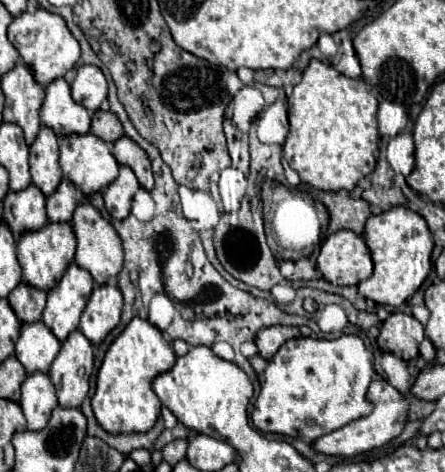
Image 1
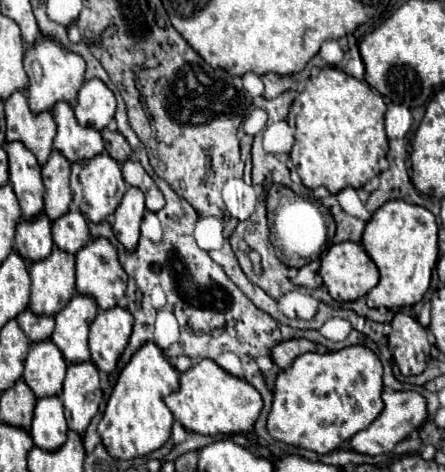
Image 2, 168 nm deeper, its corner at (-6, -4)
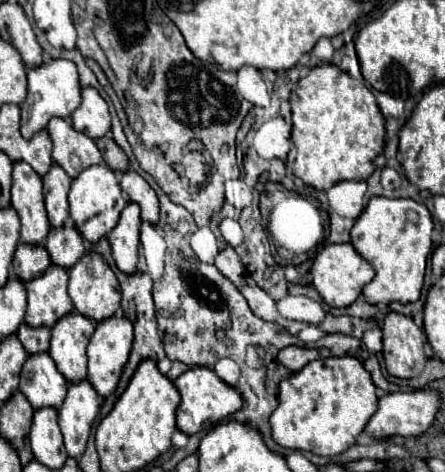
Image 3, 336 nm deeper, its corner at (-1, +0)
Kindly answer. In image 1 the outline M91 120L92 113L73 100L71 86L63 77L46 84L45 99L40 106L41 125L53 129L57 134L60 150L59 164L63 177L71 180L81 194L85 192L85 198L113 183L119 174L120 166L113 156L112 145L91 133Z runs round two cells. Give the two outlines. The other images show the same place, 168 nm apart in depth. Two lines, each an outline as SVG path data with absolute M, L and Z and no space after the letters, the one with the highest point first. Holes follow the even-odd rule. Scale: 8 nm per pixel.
M61 78L45 87L45 99L40 106L41 125L55 131L57 137L68 134L85 135L91 127L92 113L73 100L70 84Z
M89 131L88 134L68 134L58 137L60 150L59 164L63 172L63 177L71 180L79 192L85 192L85 198L93 195L94 192L100 192L117 178L119 166L115 156L112 153L112 145Z

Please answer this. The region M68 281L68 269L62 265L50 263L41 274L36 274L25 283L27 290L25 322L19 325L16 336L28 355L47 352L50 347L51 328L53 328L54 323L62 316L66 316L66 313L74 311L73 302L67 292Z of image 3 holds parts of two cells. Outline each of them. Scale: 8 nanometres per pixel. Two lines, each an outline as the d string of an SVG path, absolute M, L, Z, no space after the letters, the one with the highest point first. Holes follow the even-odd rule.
M50 263L41 274L36 274L25 283L25 322L29 326L48 326L51 329L59 318L74 311L73 302L67 292L68 281L68 269Z
M24 322L19 325L16 336L18 336L18 340L20 340L28 355L49 350L51 329L48 326L33 327Z

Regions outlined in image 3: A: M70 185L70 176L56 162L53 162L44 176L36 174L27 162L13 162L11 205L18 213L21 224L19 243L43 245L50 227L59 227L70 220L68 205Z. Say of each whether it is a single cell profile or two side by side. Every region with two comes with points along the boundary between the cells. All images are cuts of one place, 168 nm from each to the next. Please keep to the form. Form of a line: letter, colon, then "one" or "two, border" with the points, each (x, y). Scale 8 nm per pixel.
A: two, border (41, 176), (44, 209), (50, 226)

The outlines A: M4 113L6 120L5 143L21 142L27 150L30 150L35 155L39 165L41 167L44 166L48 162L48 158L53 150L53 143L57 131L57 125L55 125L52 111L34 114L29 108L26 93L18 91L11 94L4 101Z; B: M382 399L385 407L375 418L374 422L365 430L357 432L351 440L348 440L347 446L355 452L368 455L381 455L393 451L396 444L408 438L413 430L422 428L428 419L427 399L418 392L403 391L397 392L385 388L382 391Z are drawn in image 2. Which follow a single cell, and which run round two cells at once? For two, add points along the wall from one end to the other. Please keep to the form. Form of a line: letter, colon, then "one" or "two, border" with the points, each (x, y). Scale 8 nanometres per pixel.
A: one
B: one

